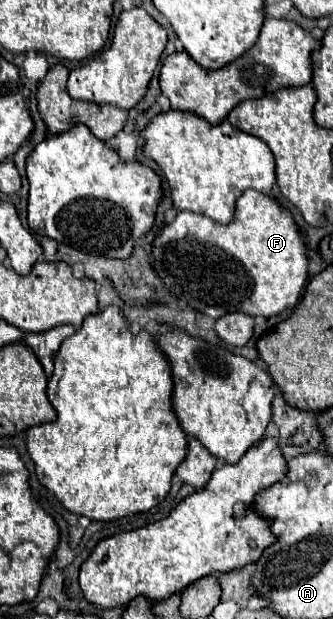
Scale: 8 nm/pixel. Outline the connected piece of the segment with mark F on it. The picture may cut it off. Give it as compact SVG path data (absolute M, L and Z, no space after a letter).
M246 190L246 194L238 198L234 218L228 224L216 224L194 212L178 212L176 220L166 224L152 242L152 266L172 296L184 298L184 302L196 312L218 320L228 312L276 316L286 308L294 308L306 286L308 258L292 214L270 196Z

